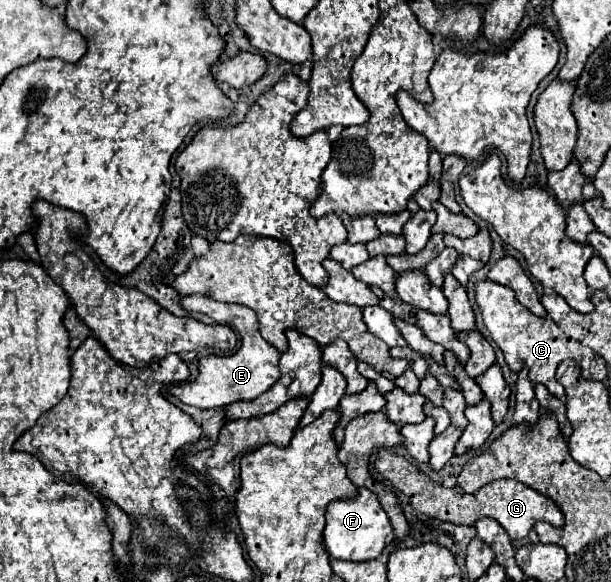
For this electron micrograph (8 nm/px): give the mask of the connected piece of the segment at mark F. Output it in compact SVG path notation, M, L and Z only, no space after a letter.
M359 488L359 494L349 500L333 500L327 506L327 524L323 528L323 546L329 554L329 558L349 560L349 562L365 562L377 558L383 548L387 546L387 540L393 534L391 522L383 508L379 506L377 496L367 490Z

